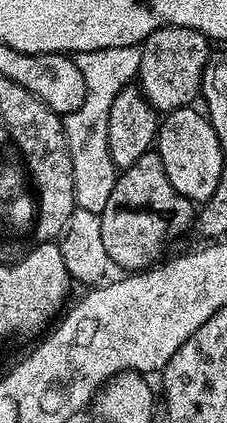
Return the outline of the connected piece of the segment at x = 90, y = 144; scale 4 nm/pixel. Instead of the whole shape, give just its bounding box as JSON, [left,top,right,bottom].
[62,44,142,214]

